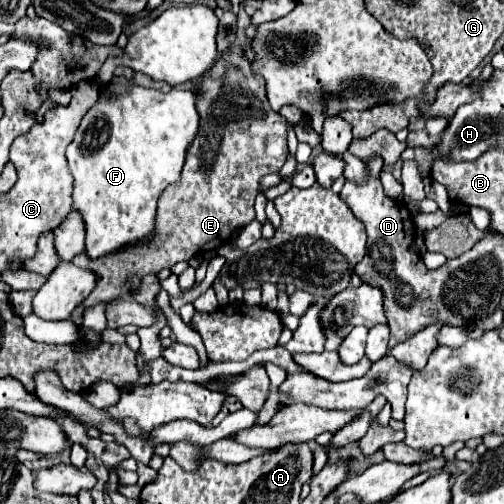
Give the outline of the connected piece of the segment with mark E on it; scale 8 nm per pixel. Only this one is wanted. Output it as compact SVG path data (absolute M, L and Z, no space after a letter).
M224 52L202 76L196 94L202 126L198 126L196 138L190 142L180 180L170 184L158 200L154 238L98 260L90 260L86 254L72 258L74 266L90 270L96 276L96 288L74 308L70 318L78 328L82 312L100 302L116 300L122 294L122 284L132 274L140 278L158 274L162 268L172 268L176 262L190 260L228 242L236 230L254 220L254 198L258 196L260 178L284 166L288 122L270 108L260 78L252 72L244 56Z

